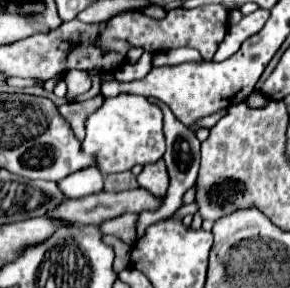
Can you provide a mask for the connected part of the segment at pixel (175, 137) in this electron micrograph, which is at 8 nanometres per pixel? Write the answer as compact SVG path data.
M161 107L163 115L165 115L165 139L167 139L167 151L163 155L167 167L169 167L169 177L171 177L171 185L167 189L167 195L165 195L165 201L163 205L157 209L157 211L143 211L139 215L139 221L137 221L137 231L139 231L139 237L143 235L143 231L151 225L151 223L157 223L157 221L163 221L163 219L169 219L179 207L181 207L181 197L187 189L191 189L195 185L195 179L197 179L197 171L199 171L199 139L195 137L195 131L187 125L181 125L175 121L173 113L169 107Z

